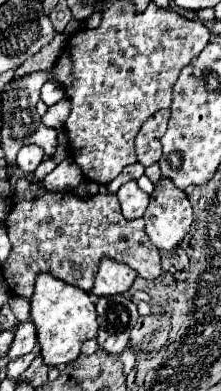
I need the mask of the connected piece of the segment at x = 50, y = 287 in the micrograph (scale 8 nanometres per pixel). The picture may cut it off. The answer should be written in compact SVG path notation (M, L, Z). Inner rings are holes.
M45 272L37 274L35 294L31 302L31 322L37 328L37 342L41 348L41 358L49 366L67 366L81 354L81 344L87 338L97 336L97 314L85 290L71 286Z

